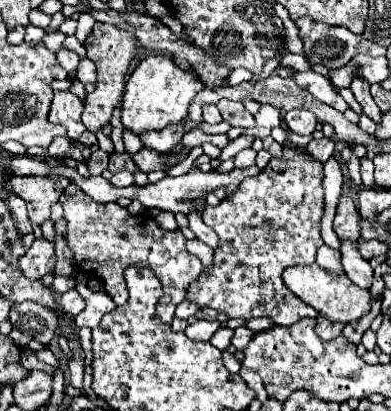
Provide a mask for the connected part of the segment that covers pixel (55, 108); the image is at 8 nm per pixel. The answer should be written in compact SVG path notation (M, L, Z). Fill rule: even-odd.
M55 92L55 98L51 102L51 112L49 112L49 122L65 126L67 136L71 140L79 140L79 136L85 132L81 122L81 112L83 112L83 102L75 94Z

